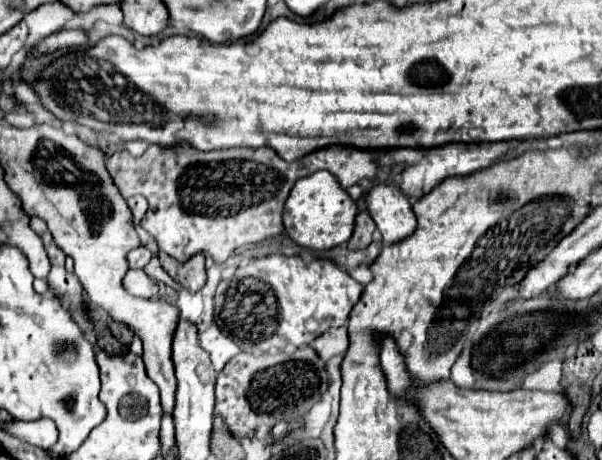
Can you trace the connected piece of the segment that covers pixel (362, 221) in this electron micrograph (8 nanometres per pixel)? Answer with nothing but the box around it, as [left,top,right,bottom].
[348,210,376,250]

